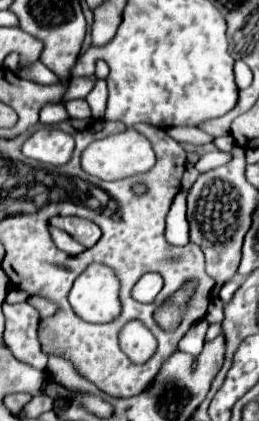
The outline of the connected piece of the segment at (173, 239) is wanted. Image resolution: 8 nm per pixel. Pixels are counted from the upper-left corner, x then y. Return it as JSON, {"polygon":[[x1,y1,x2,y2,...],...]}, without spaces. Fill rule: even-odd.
{"polygon":[[181,189,177,193,175,205,169,209,166,216,164,236,167,242,176,246,184,246,189,242,189,223,185,217,187,211,187,189]]}

